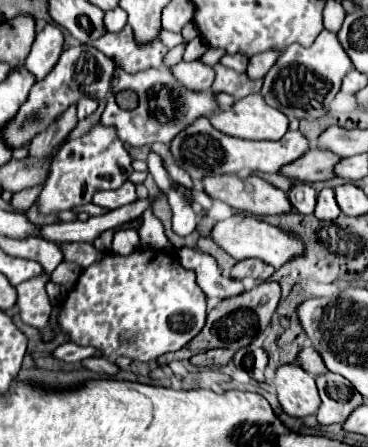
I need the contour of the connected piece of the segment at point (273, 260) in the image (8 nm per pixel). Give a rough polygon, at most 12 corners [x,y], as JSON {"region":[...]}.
{"region":[[233,214],[211,238],[235,260],[279,268],[303,252],[297,236]]}

